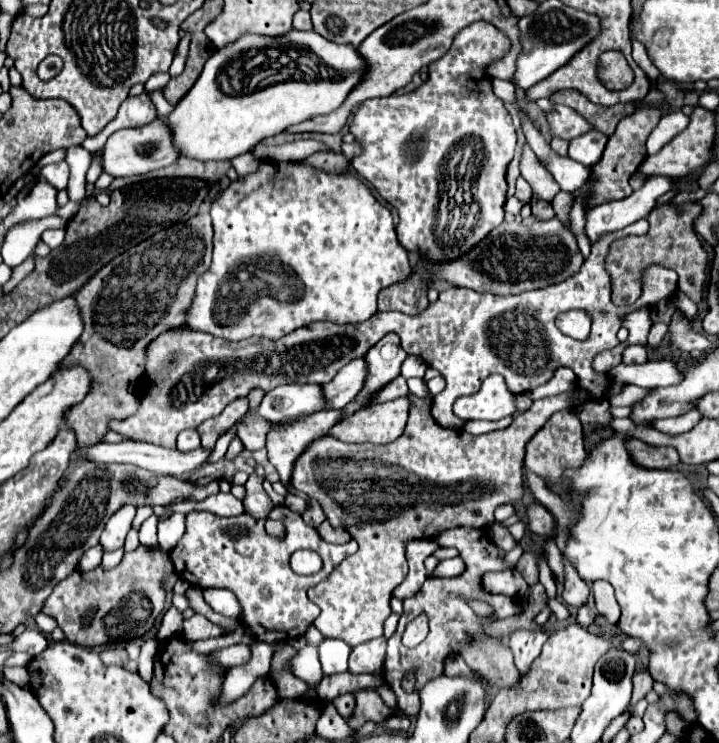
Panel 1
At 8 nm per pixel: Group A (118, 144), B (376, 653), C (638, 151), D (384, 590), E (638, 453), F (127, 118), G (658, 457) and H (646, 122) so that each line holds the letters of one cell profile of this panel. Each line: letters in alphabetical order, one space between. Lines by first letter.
A
B
C H
D
E G
F

